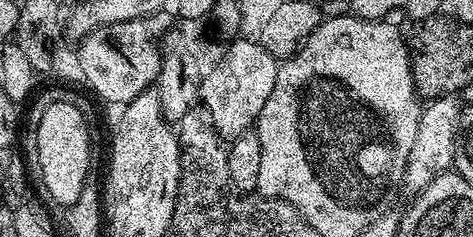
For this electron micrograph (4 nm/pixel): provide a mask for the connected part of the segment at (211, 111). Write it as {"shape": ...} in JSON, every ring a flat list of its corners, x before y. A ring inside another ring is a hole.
{"shape":[[236,38,223,51,223,56,202,72,198,102,220,139,230,141,246,135,259,122,261,109,273,93,280,64,254,38],[236,42,236,43,235,43]]}

